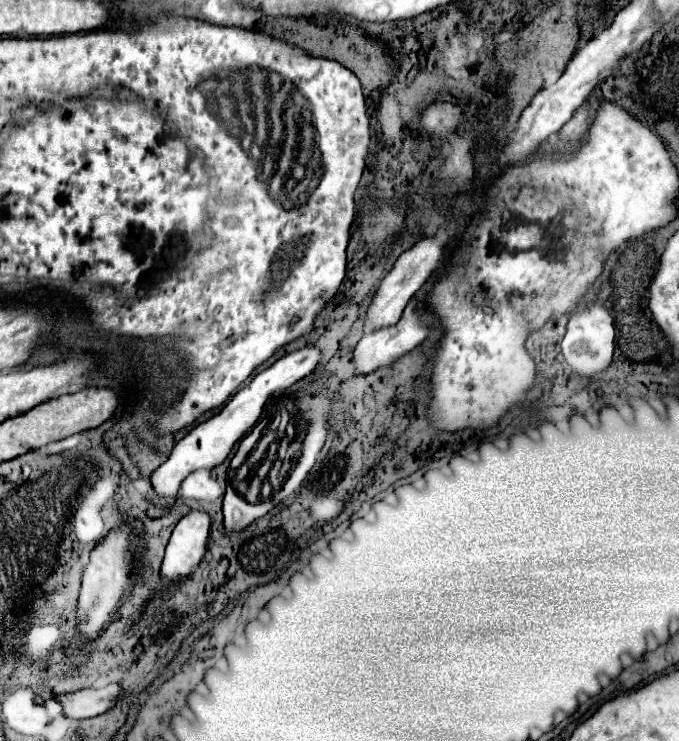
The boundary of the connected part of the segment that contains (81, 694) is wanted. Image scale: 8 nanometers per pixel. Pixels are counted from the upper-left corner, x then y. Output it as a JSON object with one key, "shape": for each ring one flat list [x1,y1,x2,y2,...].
{"shape":[[112,683,104,689,82,689,64,697,58,697,62,701,62,711,68,717,86,719,106,713,116,705,118,695,122,693,122,687,118,683]]}

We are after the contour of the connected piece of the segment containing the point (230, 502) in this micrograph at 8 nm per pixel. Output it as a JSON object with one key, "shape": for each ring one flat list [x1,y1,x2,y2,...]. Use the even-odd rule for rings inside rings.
{"shape":[[228,483,224,495,224,529,242,531,244,527,248,527,248,523,256,521,258,517,264,517,272,507,272,501,248,503,246,497,240,491,236,491,232,483]]}

